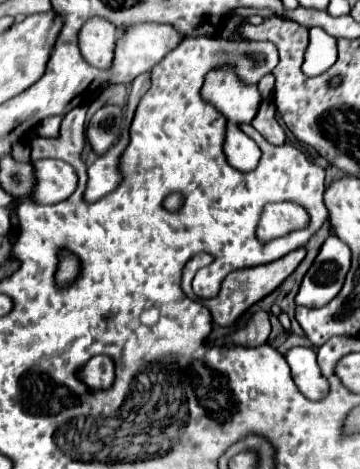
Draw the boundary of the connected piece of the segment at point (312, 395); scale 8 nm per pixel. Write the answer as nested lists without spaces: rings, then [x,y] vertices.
[[[293,347],[285,353],[287,365],[291,367],[293,381],[297,389],[307,397],[307,399],[321,399],[327,395],[327,381],[319,371],[315,351],[309,347]]]

